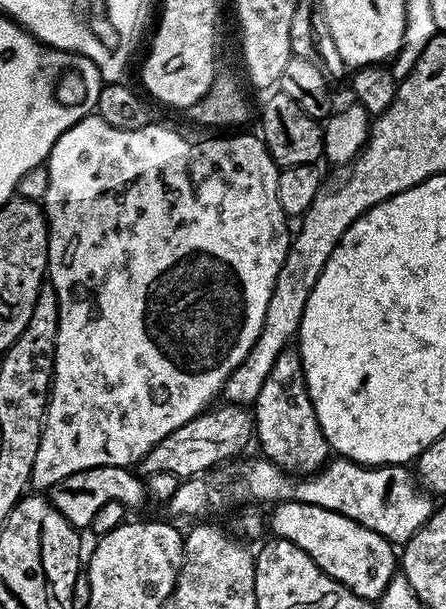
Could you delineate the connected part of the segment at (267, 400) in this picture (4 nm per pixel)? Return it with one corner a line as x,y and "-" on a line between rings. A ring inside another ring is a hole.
297,347
286,348
280,358
276,358
267,381
254,399
252,415
256,444
258,440
259,446
262,447
261,455
283,468
285,472
308,476
317,472
331,459
332,449
320,430
312,398
306,389
302,360
298,356

